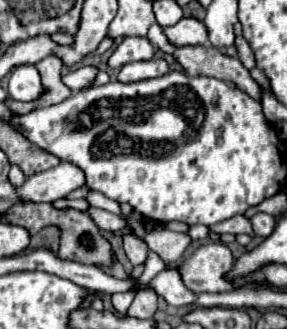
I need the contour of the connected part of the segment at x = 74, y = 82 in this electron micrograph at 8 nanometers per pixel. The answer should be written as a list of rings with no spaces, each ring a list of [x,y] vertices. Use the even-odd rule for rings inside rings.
[[[83,66],[83,68],[79,68],[79,70],[73,70],[73,72],[65,74],[61,80],[63,80],[63,84],[65,84],[71,92],[79,92],[81,88],[89,88],[89,86],[91,86],[95,74],[97,74],[97,68],[93,68],[93,66]]]

